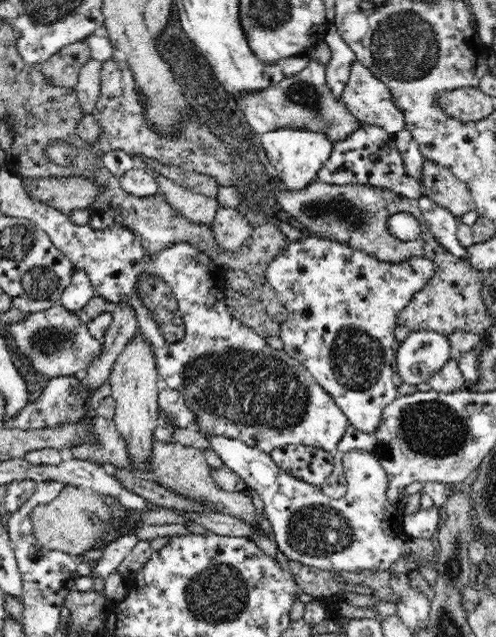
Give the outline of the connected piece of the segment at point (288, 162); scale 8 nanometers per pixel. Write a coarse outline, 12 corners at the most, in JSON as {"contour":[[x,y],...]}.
{"contour":[[279,128],[260,134],[280,186],[301,190],[329,159],[325,134]]}

